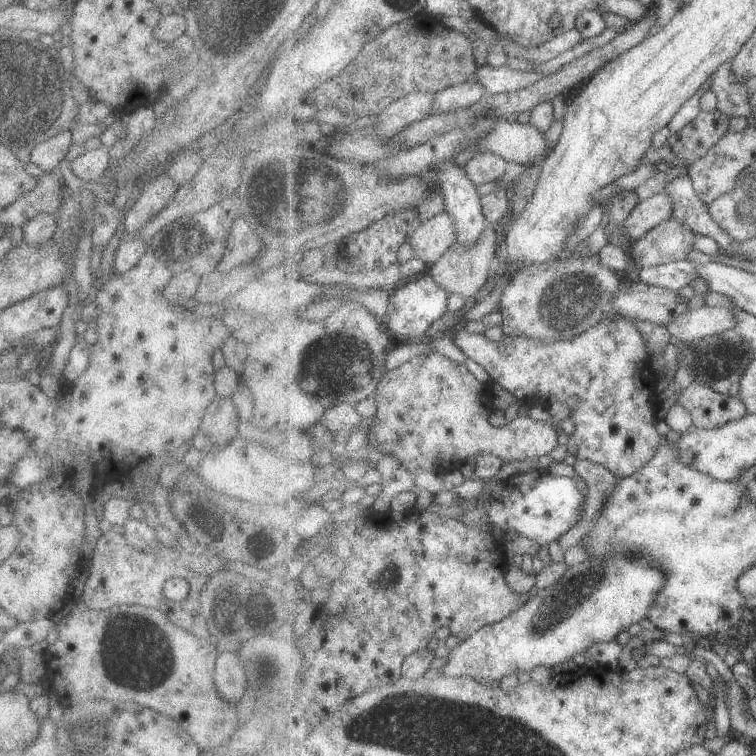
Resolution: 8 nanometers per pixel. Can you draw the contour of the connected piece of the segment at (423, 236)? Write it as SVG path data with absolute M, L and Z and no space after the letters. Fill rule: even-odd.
M448 210L444 211L422 224L411 242L416 248L417 258L430 268L458 243L456 218Z

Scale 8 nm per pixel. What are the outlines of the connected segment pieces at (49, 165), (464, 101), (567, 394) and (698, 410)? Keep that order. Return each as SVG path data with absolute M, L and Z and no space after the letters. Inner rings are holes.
M69 130L58 132L56 136L39 142L31 149L31 162L43 171L54 171L70 150L72 133Z
M476 80L454 85L438 93L436 100L434 100L432 115L444 114L444 112L452 112L452 110L474 106L476 102L480 102L488 94L488 88Z
M617 314L616 318L605 320L592 330L579 334L578 338L554 344L526 336L505 336L499 342L494 342L484 334L472 334L463 327L458 327L452 335L455 344L469 358L482 365L493 381L498 382L520 402L527 400L530 406L540 405L546 409L553 403L567 404L570 417L576 425L569 440L568 452L579 460L603 464L618 477L628 478L646 468L660 452L664 440L664 436L656 428L659 421L658 410L662 408L661 392L658 392L660 380L648 352L646 337L638 330L634 319Z
M693 382L681 394L681 401L692 411L695 426L699 428L720 428L749 413L748 404L741 397L726 396L698 382Z

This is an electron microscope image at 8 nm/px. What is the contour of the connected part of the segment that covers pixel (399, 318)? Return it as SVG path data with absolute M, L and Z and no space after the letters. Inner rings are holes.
M428 270L392 289L384 323L397 341L426 341L439 326L440 318L448 312L448 298L450 292L442 288Z

